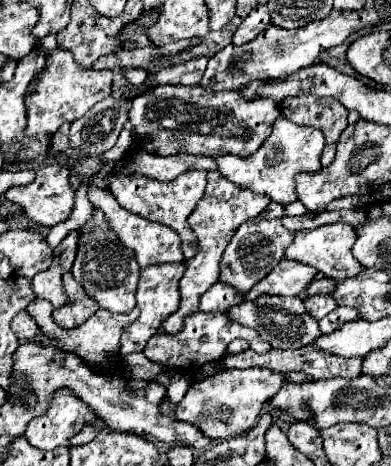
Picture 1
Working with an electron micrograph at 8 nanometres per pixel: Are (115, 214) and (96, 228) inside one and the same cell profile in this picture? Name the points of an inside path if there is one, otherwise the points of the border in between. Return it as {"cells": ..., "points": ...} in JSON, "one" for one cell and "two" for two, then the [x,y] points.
{"cells":"two","points":[[94,210],[98,209],[103,212],[110,230],[118,236],[120,242],[127,249],[134,251],[135,259],[138,261],[141,269]]}

